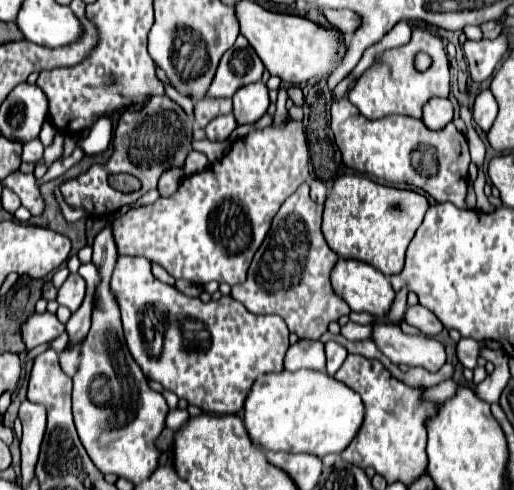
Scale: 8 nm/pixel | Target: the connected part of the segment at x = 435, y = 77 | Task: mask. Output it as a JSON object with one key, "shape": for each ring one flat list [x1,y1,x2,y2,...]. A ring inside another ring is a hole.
{"shape":[[414,26,410,42,400,48,382,52,376,58,376,62,354,82,354,86,348,90,346,96,366,118,374,120,388,114,404,114,404,116,420,118,426,100,430,100,432,96,444,98,448,96,448,92,450,92,450,70,448,70,448,56,442,38],[420,50,432,56,432,66,426,72,418,72,414,68,414,54]]}

